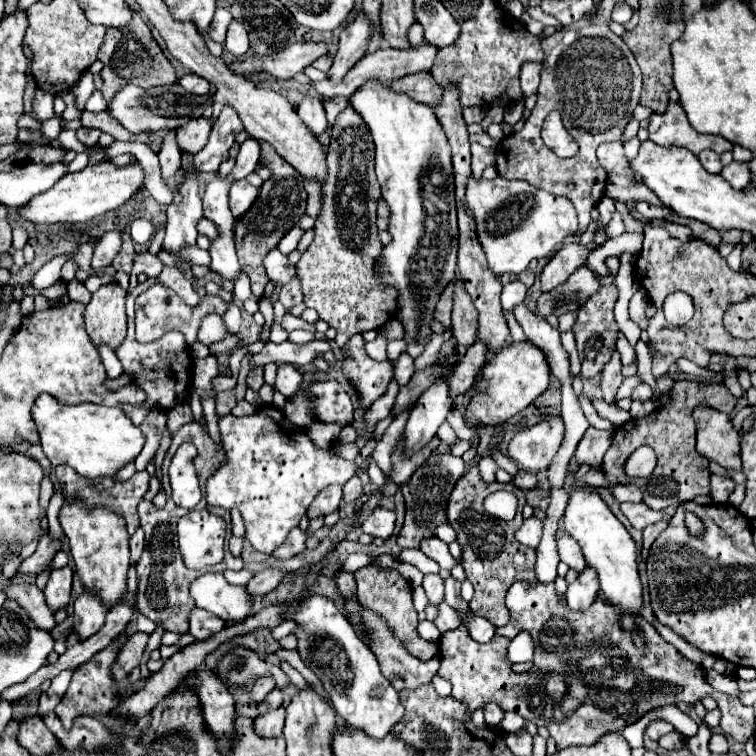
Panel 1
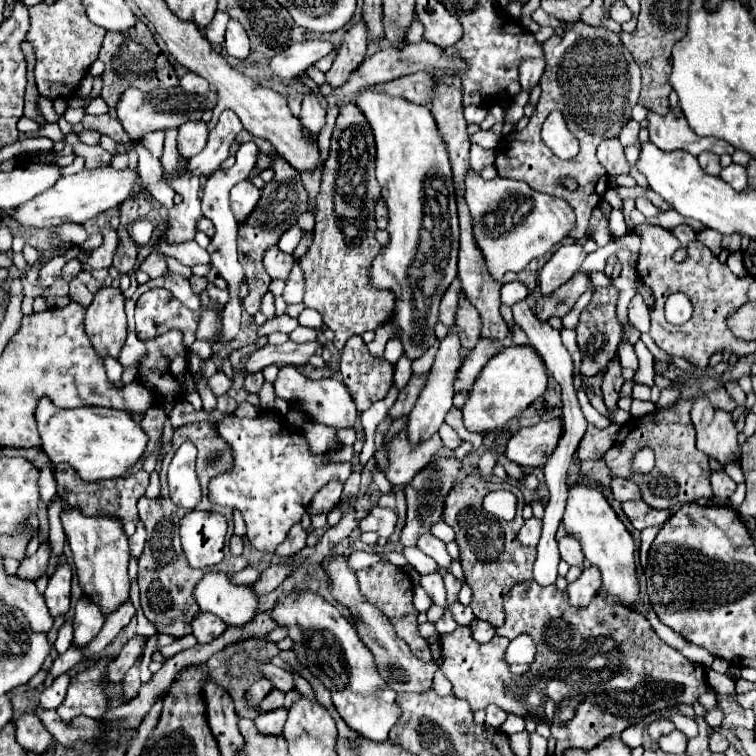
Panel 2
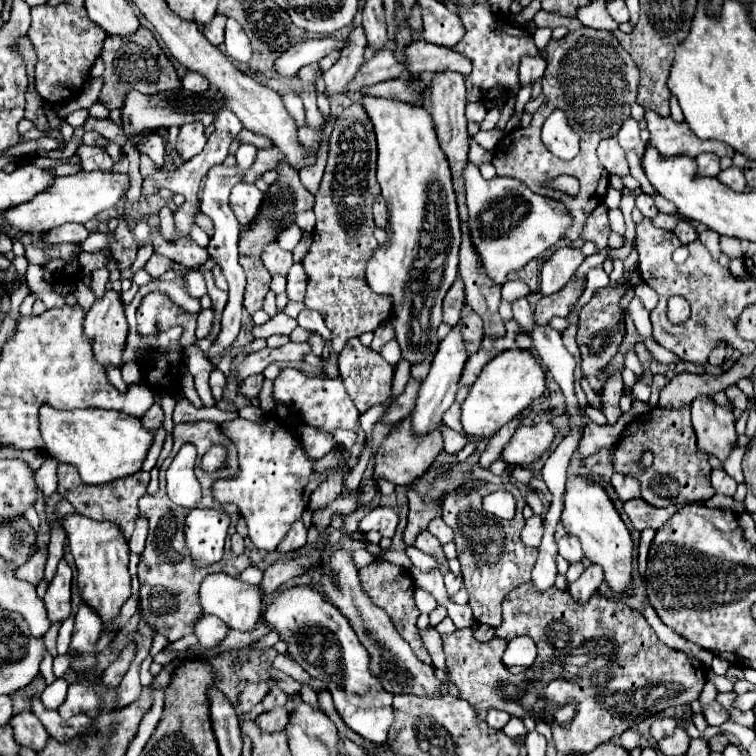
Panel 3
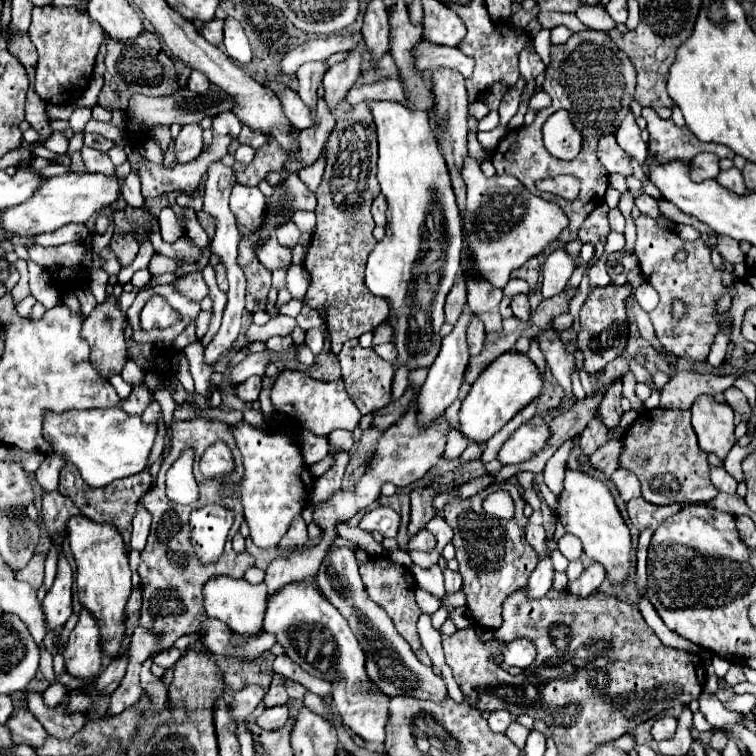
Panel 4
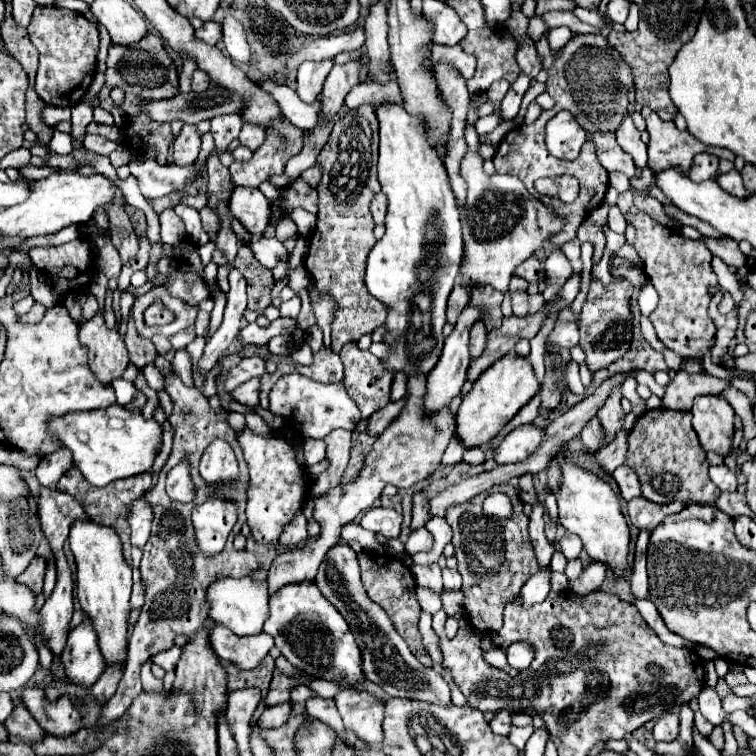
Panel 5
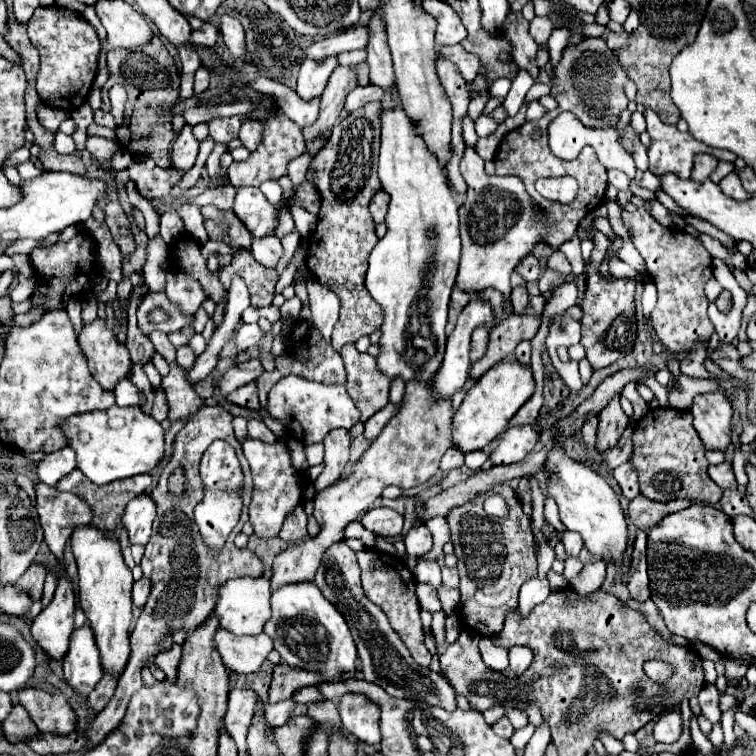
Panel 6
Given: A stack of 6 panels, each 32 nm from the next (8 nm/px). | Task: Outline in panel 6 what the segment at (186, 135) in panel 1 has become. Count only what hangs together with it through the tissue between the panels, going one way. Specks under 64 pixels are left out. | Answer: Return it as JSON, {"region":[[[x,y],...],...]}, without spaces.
{"region":[[[186,124],[180,132],[180,136],[172,144],[172,166],[182,168],[182,170],[190,170],[196,162],[198,146],[200,146],[200,142],[196,140],[192,126]]]}

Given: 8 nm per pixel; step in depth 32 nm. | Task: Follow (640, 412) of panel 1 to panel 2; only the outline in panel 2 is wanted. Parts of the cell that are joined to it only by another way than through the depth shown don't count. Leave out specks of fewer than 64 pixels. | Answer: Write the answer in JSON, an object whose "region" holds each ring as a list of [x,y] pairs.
{"region":[[[632,400],[632,410],[630,410],[630,414],[634,416],[634,418],[640,418],[640,416],[646,416],[646,414],[650,414],[652,410],[656,408],[656,404],[654,402],[640,402],[640,400]]]}

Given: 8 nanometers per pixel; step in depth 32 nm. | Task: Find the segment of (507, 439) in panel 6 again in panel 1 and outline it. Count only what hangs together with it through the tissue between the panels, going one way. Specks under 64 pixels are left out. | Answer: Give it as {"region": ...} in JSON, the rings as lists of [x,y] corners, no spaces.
{"region":[[[552,416],[550,420],[518,432],[508,446],[508,454],[518,462],[522,470],[546,470],[552,464],[562,440],[564,422],[560,416]]]}

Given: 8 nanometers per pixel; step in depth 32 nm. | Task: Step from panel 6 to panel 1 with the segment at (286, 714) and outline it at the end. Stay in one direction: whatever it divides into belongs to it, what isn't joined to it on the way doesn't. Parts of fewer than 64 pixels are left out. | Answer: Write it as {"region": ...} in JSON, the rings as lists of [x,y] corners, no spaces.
{"region":[[[282,706],[272,712],[266,712],[264,716],[258,716],[254,720],[256,734],[262,738],[280,738],[284,728],[284,716],[286,716],[286,710]]]}

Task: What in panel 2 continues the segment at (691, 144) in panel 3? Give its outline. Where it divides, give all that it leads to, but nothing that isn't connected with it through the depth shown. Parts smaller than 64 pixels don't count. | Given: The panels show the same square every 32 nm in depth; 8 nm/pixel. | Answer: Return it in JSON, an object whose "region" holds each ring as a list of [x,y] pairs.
{"region":[[[672,110],[666,116],[658,116],[654,112],[648,114],[648,130],[650,130],[650,140],[662,148],[662,150],[688,150],[690,154],[698,156],[704,150],[712,150],[714,154],[732,154],[734,146],[728,144],[726,140],[712,138],[712,136],[698,136],[684,114],[676,116]]]}

